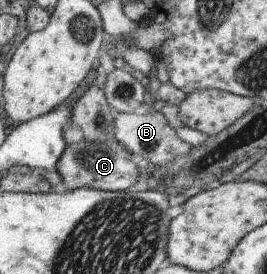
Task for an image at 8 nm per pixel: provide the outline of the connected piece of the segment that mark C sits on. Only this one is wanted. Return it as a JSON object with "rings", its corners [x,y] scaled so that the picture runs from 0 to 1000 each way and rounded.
{"rings":[[[307,504],[292,522],[255,529],[210,617],[232,639],[255,697],[356,686],[397,701],[461,701],[517,672],[524,646],[509,595],[479,580],[487,562],[494,558],[434,507],[367,526]]]}

